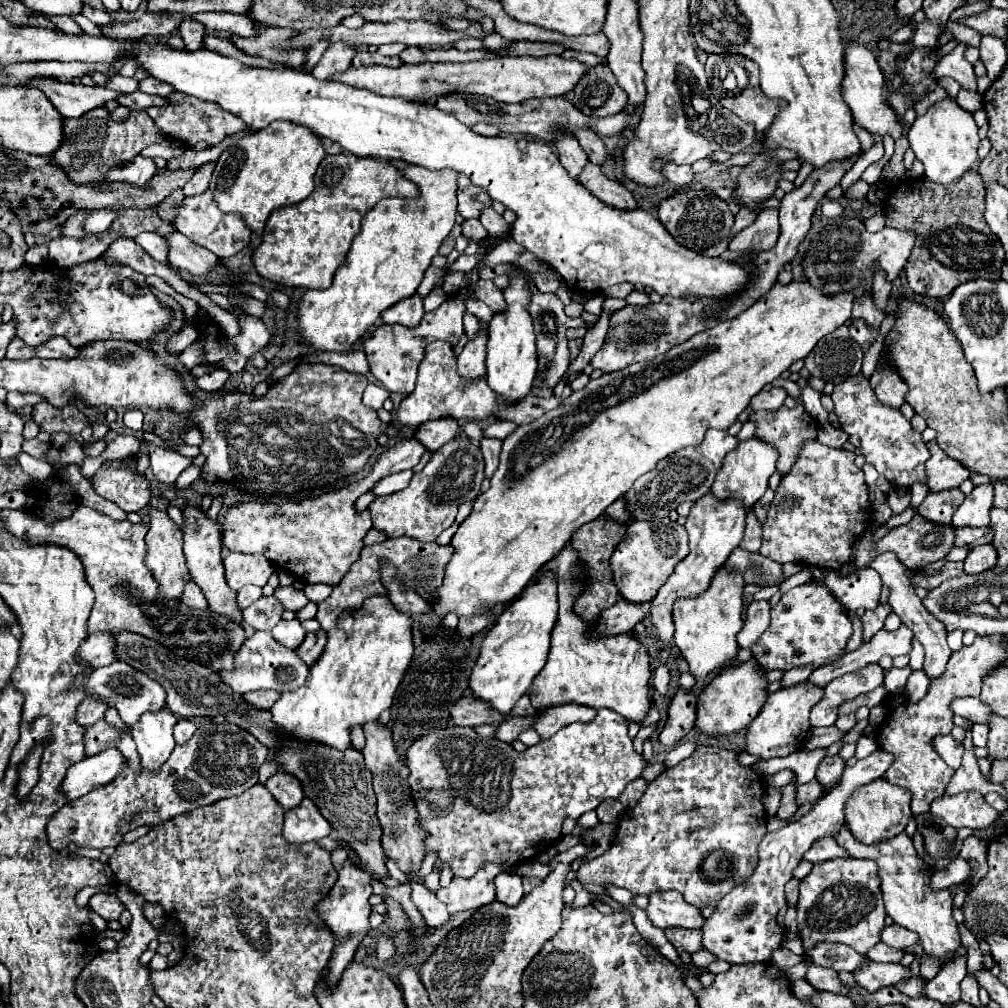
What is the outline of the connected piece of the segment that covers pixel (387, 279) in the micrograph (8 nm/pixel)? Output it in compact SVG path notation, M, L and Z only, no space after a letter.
M409 166L403 172L411 182L419 186L421 196L415 200L403 198L389 198L379 200L363 218L361 234L355 236L351 246L351 260L337 270L333 284L327 290L305 290L299 312L297 312L297 326L299 326L299 342L311 350L321 352L345 352L353 350L353 346L363 338L365 332L381 318L381 314L397 304L403 298L415 294L417 286L423 280L425 270L431 264L431 258L437 254L441 242L451 232L457 214L457 172L455 170L427 170Z

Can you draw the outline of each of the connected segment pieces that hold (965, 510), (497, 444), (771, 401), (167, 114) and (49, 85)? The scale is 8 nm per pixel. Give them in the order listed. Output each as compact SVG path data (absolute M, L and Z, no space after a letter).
M981 484L975 486L963 504L955 510L953 526L987 526L989 510L993 506L993 486Z
M483 438L481 440L481 452L483 452L483 458L485 458L485 476L491 478L497 464L499 464L499 454L501 454L501 442L503 440L497 440L497 438Z
M771 388L771 390L761 390L749 404L749 408L744 410L739 416L738 421L742 424L747 422L747 416L757 410L777 410L783 406L787 398L787 392L783 388Z
M171 92L167 98L169 98L167 106L149 108L147 112L167 136L177 138L177 140L185 142L187 146L193 146L193 148L203 146L203 144L215 146L225 136L231 136L231 134L247 128L247 124L243 124L243 120L239 120L237 116L231 116L231 112L225 112L223 108L219 108L219 104L207 104L203 100L195 100L195 96L183 96L181 92Z
M41 78L41 80L31 80L31 86L39 88L45 92L45 96L55 104L55 108L61 112L65 118L79 118L91 108L103 106L105 102L117 100L121 92L103 88L103 86L83 86L83 84L63 84L51 78Z

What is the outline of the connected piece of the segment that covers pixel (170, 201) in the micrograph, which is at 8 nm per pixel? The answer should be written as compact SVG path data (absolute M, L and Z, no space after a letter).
M175 190L173 194L170 194L166 197L157 207L157 214L158 216L164 220L165 222L175 222L176 216L176 209L178 205L183 202L183 192L181 190Z

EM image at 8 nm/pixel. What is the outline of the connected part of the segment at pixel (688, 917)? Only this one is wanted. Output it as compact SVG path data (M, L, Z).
M653 892L649 896L647 916L657 928L691 928L701 930L705 924L705 918L701 916L701 910L693 904L687 904L679 892Z

